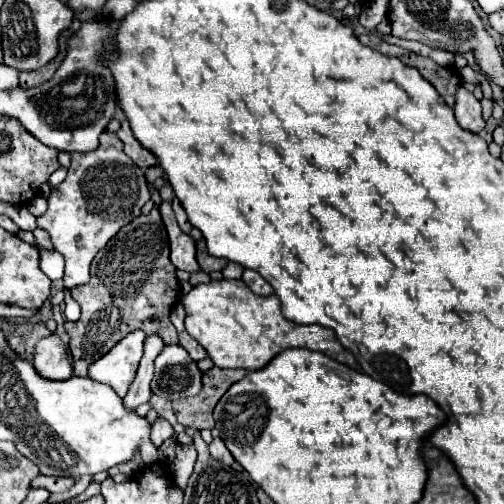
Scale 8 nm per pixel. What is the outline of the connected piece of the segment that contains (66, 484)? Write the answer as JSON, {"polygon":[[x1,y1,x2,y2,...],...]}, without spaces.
{"polygon":[[39,474,35,480,31,480,31,488,45,488,49,492,65,492,75,484,73,478,53,478]]}

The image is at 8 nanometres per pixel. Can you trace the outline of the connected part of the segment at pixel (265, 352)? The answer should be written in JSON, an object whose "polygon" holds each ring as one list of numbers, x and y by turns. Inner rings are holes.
{"polygon":[[213,280,209,284,199,284,183,296,183,308,187,312,187,332,207,350,209,358,219,368,261,370,271,362,271,358,287,348,307,348,323,352,325,356,331,356,333,360,343,362,353,370,361,370,355,356,339,344,335,332,319,324,301,326,287,320,281,314,281,300,275,294,267,298,255,296,243,284,243,280]]}

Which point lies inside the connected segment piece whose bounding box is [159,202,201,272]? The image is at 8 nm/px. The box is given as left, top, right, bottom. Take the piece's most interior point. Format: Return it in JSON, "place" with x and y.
{"place":[182,246]}

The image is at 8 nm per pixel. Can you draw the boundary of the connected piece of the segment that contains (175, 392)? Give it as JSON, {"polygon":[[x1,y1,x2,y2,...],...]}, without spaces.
{"polygon":[[165,346,155,358,151,390,167,400,195,396,201,392,201,370,181,346]]}

